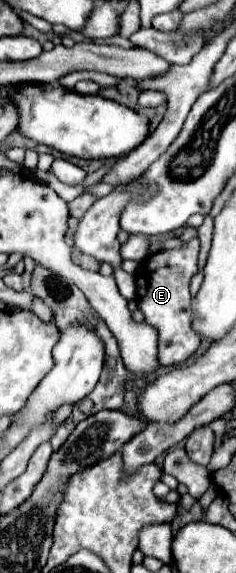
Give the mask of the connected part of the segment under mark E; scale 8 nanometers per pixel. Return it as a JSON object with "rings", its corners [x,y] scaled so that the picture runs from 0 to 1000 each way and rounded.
{"rings":[[[843,417],[775,424],[750,435],[682,438],[614,449],[572,473],[581,490],[581,529],[614,550],[614,560],[674,578],[674,634],[691,640],[733,640],[784,634],[843,606],[843,585],[809,574],[809,515],[801,490],[835,476]]]}

